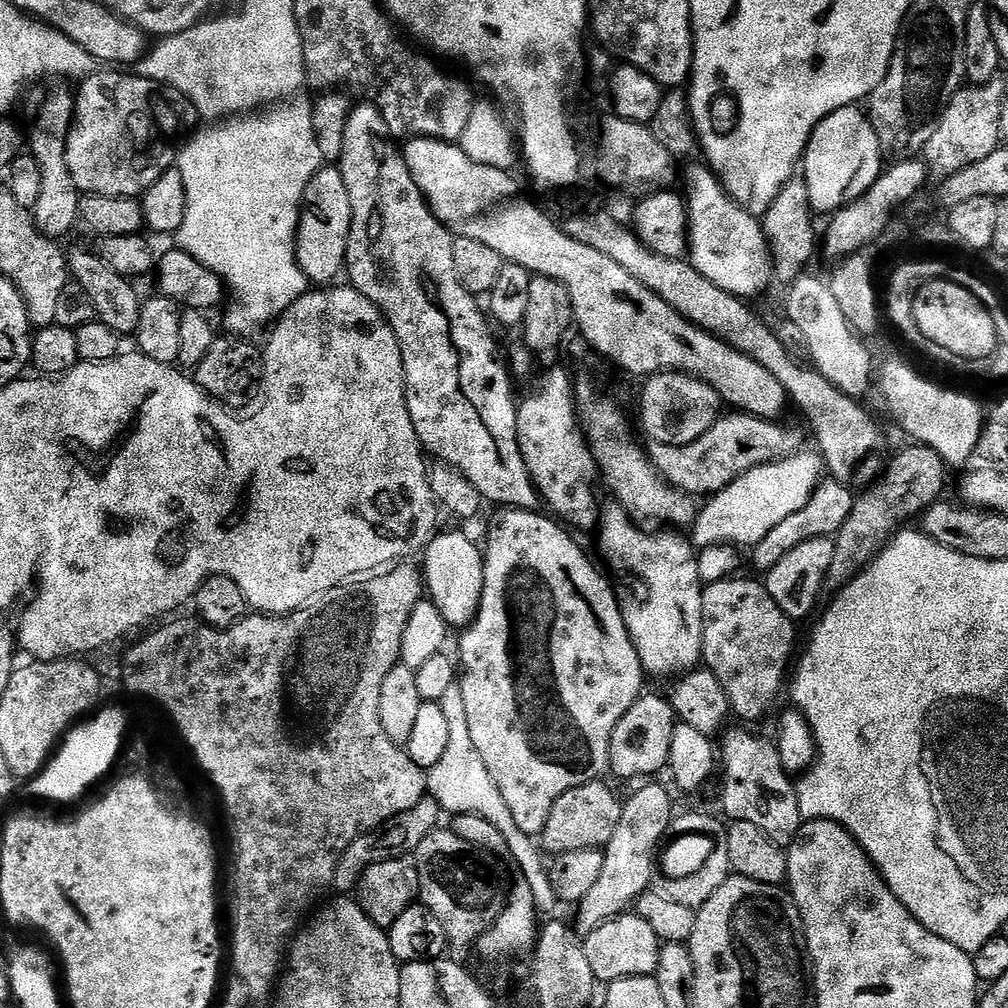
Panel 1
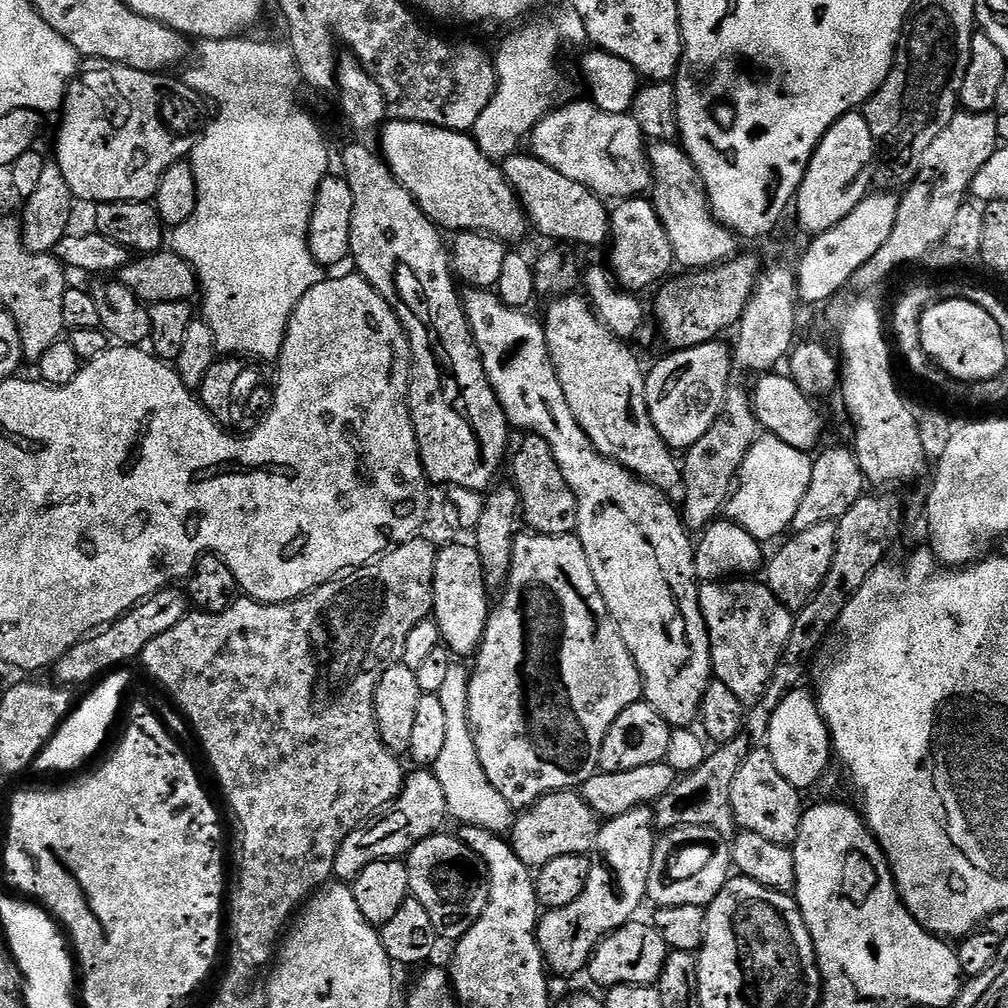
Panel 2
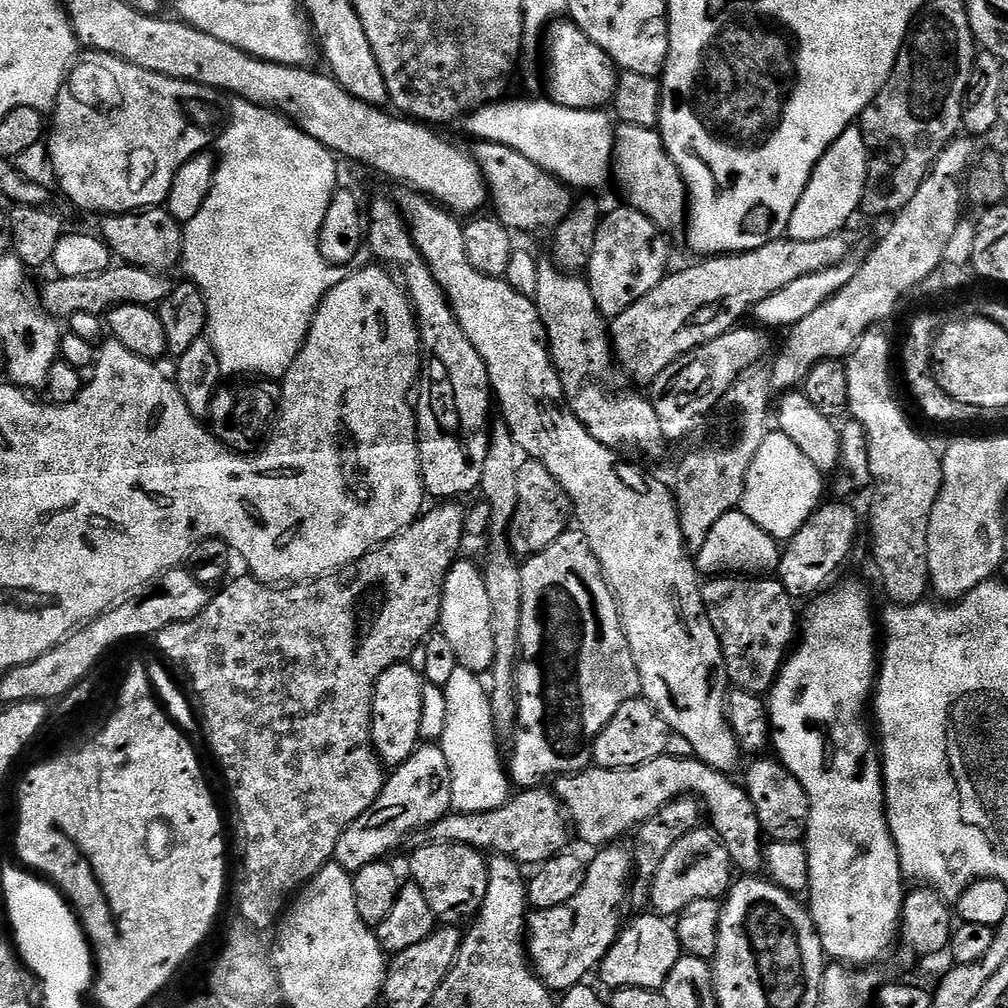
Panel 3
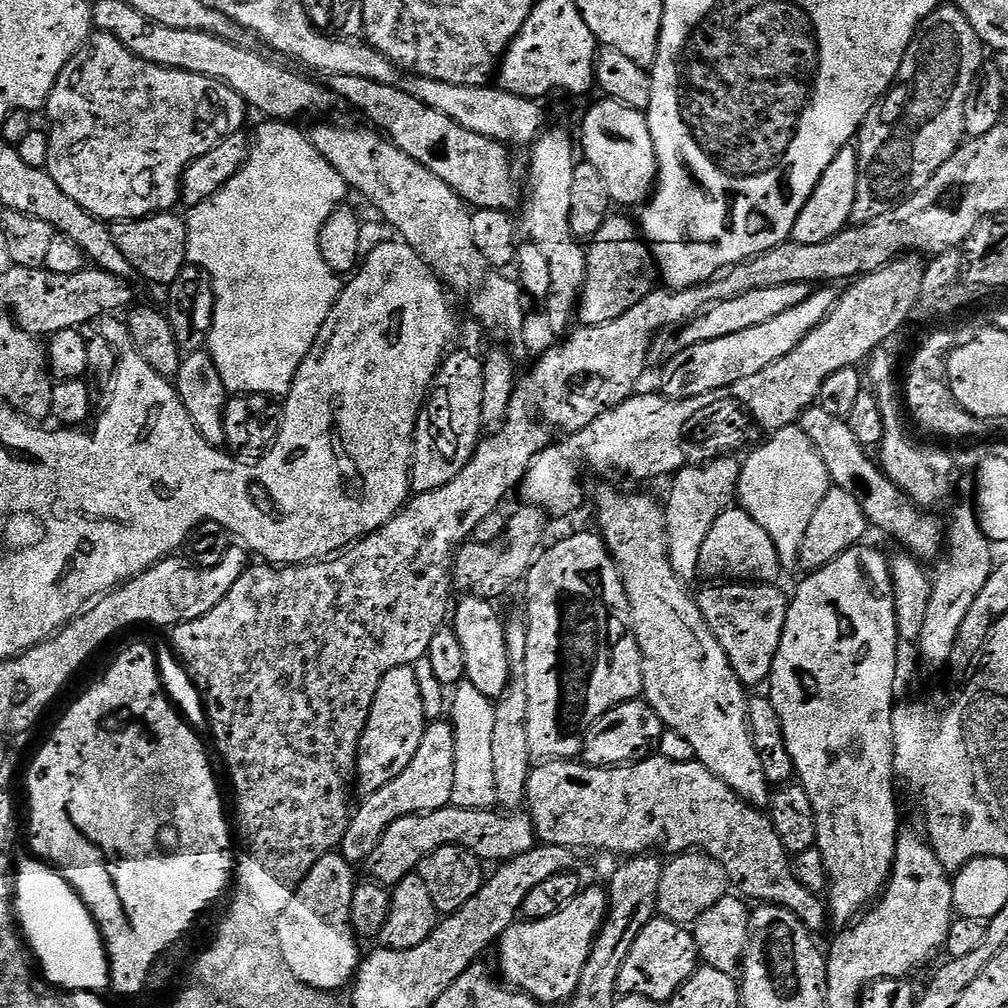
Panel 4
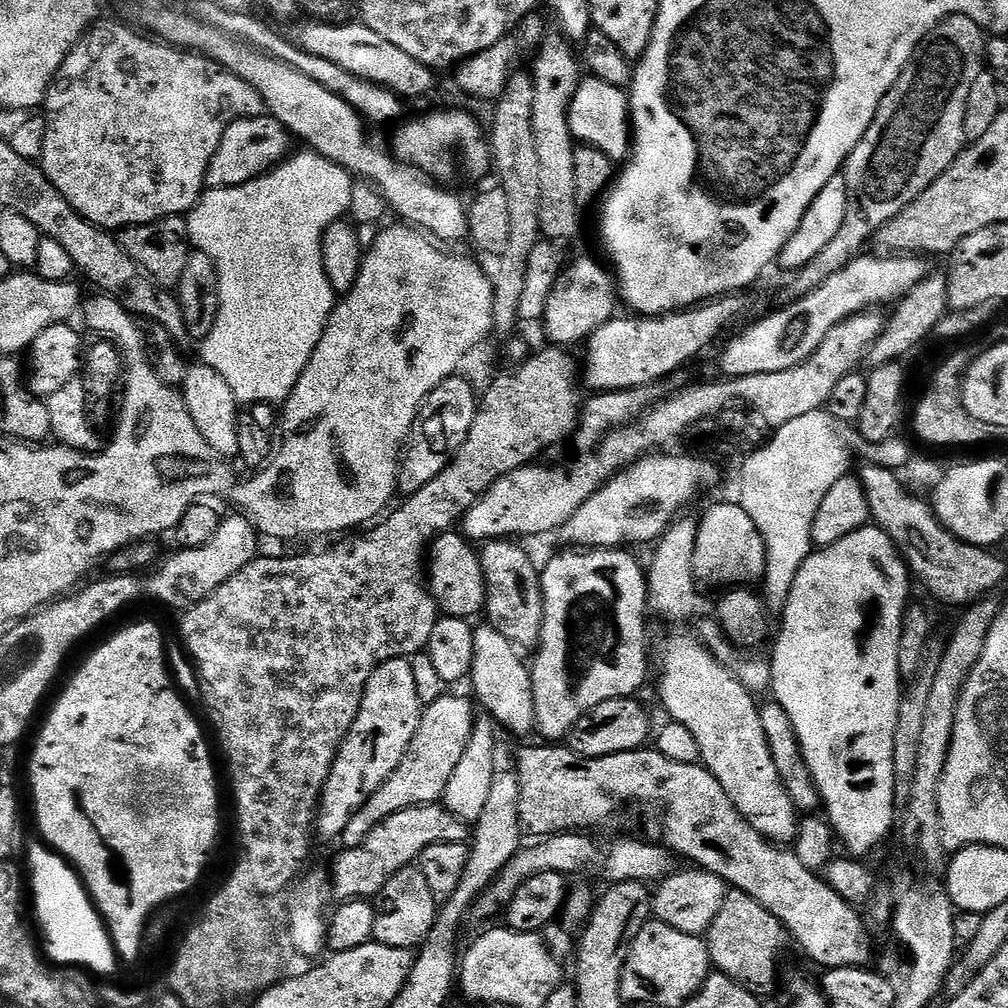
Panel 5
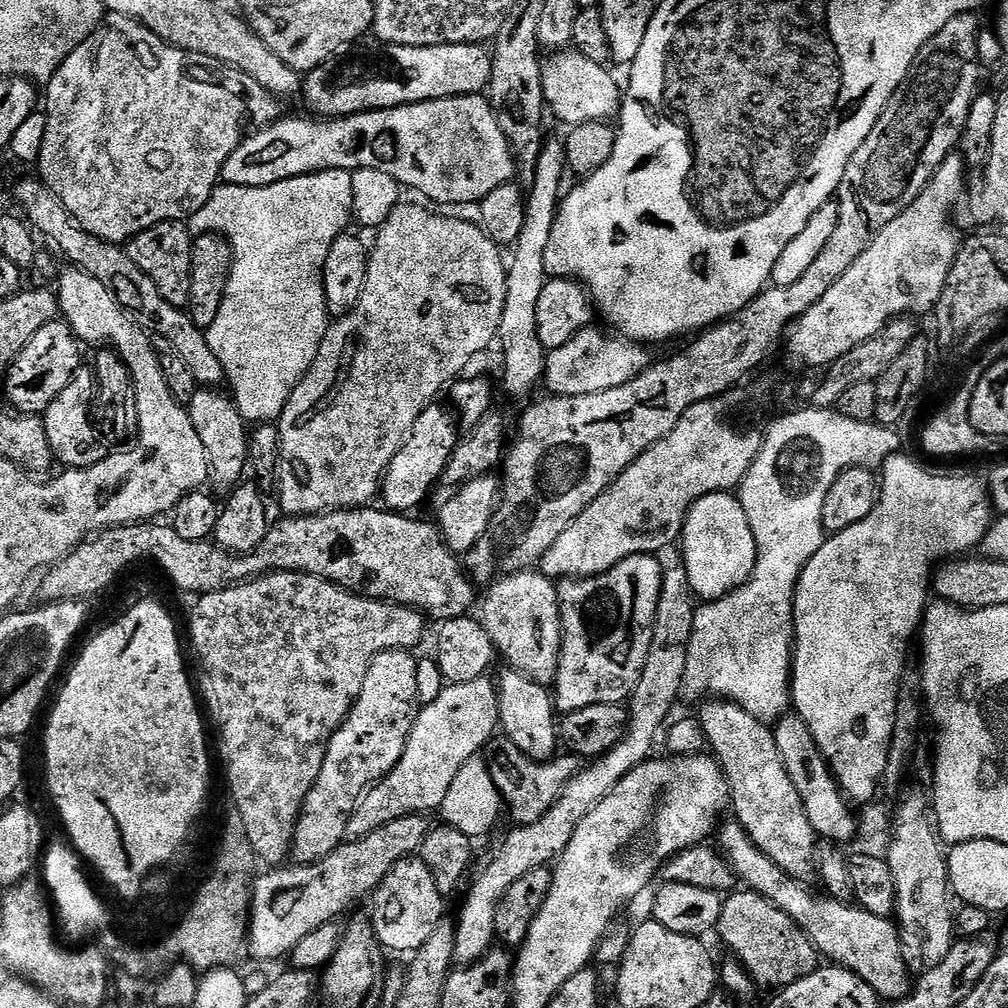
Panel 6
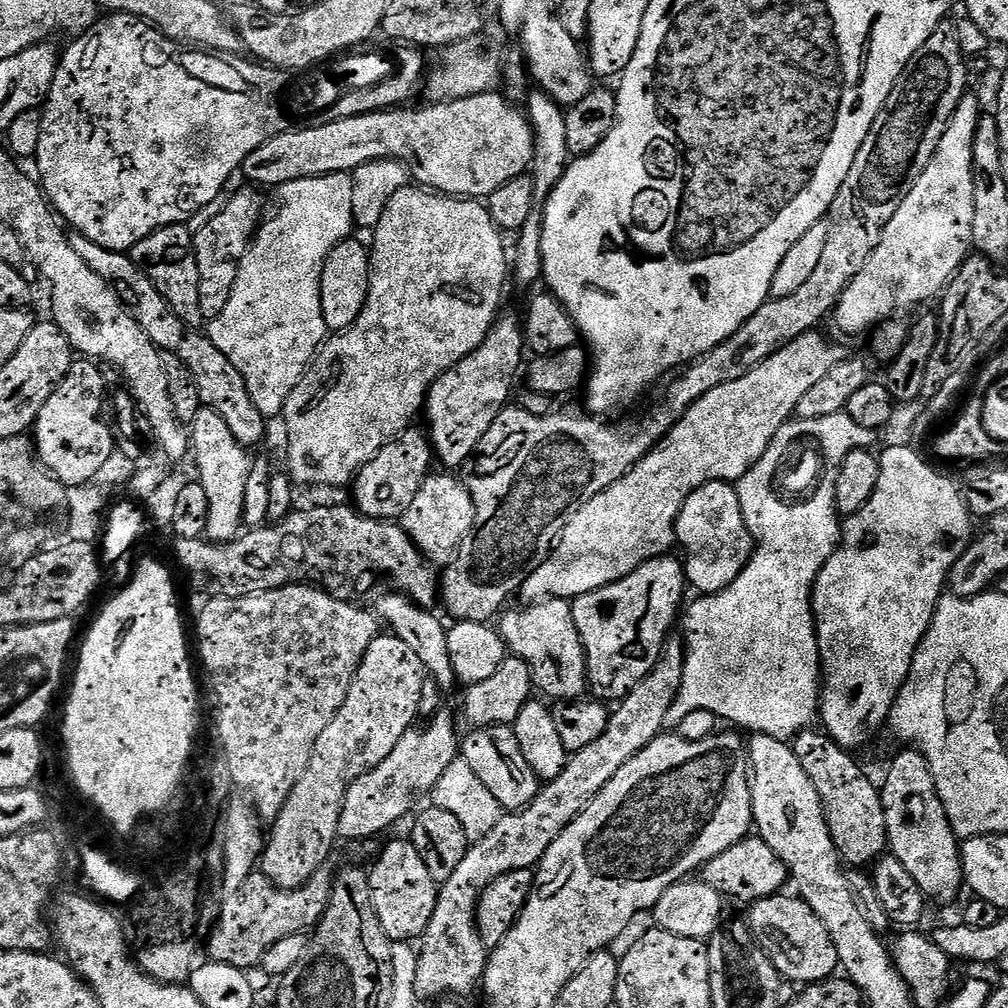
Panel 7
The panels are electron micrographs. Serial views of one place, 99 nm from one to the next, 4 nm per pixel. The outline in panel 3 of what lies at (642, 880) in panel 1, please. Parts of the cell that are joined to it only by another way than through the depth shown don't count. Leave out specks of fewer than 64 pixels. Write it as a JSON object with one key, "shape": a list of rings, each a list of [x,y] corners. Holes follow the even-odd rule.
{"shape":[[[604,846],[599,849],[600,852],[593,860],[587,861],[588,869],[586,870],[586,882],[582,882],[582,890],[578,890],[578,894],[574,894],[574,898],[570,898],[570,902],[562,902],[562,906],[554,906],[550,910],[542,910],[541,912],[533,911],[526,920],[526,956],[530,961],[531,967],[534,969],[540,981],[548,987],[553,993],[563,994],[568,991],[569,988],[573,988],[576,984],[583,984],[589,978],[588,975],[595,973],[604,956],[610,950],[610,946],[614,946],[614,942],[620,937],[622,931],[622,923],[620,924],[620,915],[624,912],[624,904],[629,903],[630,900],[630,885],[634,879],[634,869],[632,866],[632,854],[631,851],[620,849],[620,846]]]}

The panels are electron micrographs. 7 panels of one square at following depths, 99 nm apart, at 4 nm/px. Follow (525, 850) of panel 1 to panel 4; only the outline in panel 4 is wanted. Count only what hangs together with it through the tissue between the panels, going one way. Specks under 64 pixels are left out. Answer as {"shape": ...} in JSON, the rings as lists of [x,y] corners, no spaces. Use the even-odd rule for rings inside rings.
{"shape":[[[466,678],[455,685],[453,692],[456,693],[450,696],[450,723],[454,730],[454,794],[451,804],[459,808],[491,809],[496,804],[491,752],[496,706],[493,697],[482,694],[482,690]]]}

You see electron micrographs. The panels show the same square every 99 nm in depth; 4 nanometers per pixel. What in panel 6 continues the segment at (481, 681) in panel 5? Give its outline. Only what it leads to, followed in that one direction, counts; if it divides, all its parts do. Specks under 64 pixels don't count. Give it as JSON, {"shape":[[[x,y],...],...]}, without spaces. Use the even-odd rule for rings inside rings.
{"shape":[[[515,670],[505,671],[498,679],[500,728],[503,735],[532,760],[547,762],[553,759],[558,752],[558,713],[554,707],[553,693],[526,674]]]}

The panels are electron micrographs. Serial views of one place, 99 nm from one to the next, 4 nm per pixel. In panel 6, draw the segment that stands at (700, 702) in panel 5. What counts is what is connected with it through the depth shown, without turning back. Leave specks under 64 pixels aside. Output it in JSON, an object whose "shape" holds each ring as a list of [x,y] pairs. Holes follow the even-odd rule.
{"shape":[[[712,698],[705,704],[708,705],[698,713],[698,719],[704,728],[704,738],[711,755],[724,768],[728,788],[732,791],[730,808],[733,813],[736,811],[735,819],[748,831],[748,837],[758,846],[758,850],[765,852],[775,864],[782,866],[782,870],[786,870],[797,880],[807,881],[808,875],[813,875],[814,872],[818,837],[810,824],[810,818],[807,817],[802,798],[794,788],[790,774],[786,772],[782,754],[778,754],[775,731],[746,710],[742,710],[742,706],[723,698]]]}

